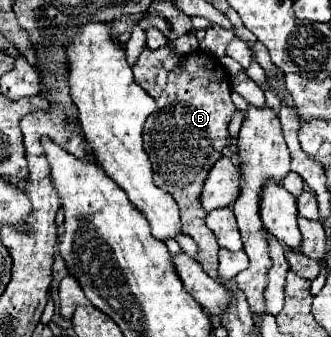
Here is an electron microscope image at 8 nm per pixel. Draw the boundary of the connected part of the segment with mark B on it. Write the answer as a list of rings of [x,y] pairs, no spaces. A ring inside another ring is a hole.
[[[166,43],[160,49],[144,47],[136,63],[132,65],[138,85],[146,89],[156,101],[156,111],[148,117],[144,127],[144,149],[152,161],[154,181],[160,189],[168,191],[180,205],[182,231],[198,243],[198,261],[210,277],[216,279],[218,269],[218,243],[214,233],[204,225],[206,211],[198,201],[198,193],[210,165],[218,161],[222,149],[230,143],[228,123],[232,119],[234,103],[230,99],[230,79],[220,61],[204,51],[180,55]],[[168,57],[178,57],[178,65],[172,71],[164,69]]]

